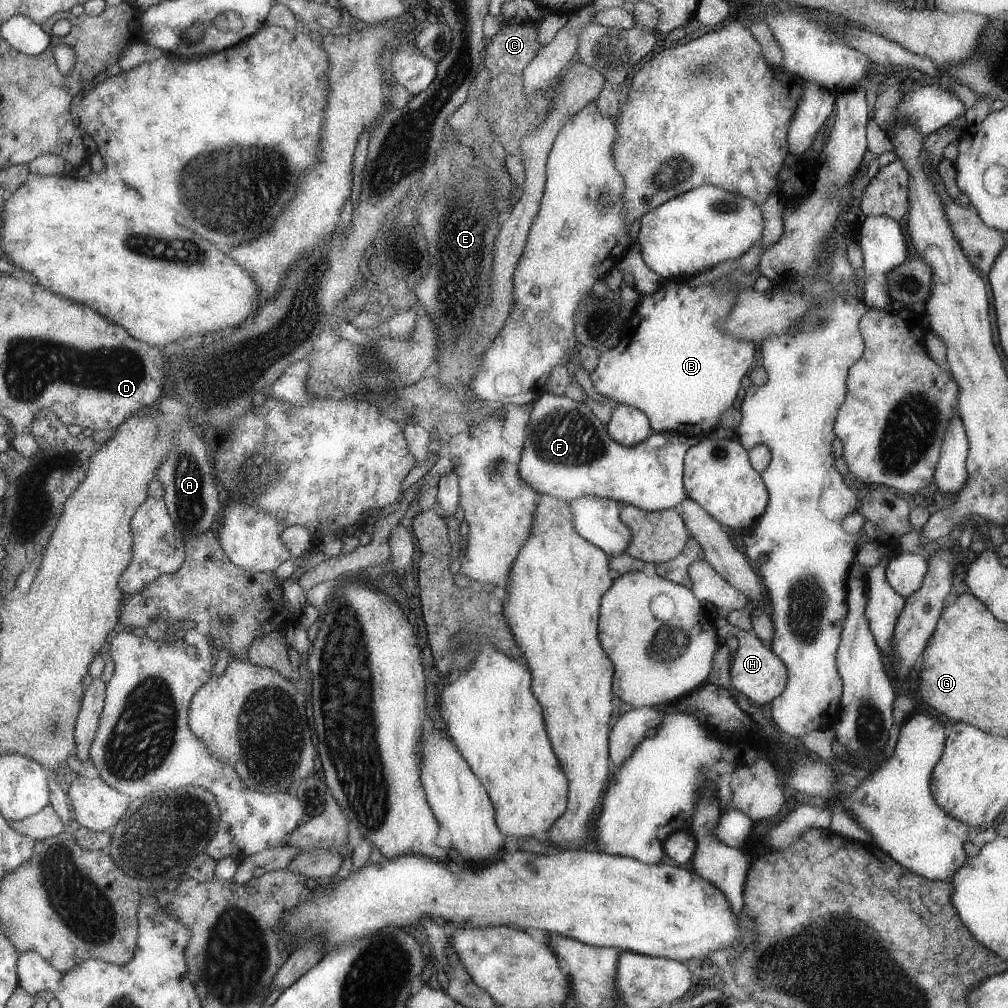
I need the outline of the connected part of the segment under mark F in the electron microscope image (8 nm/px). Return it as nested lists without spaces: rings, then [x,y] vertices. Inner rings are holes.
[[[546,390],[531,402],[531,408],[526,409],[529,418],[524,429],[518,473],[537,495],[549,495],[566,501],[583,495],[598,496],[624,502],[625,505],[633,505],[644,511],[675,508],[687,498],[682,483],[682,466],[685,464],[686,450],[699,442],[702,436],[687,436],[671,431],[658,432],[652,433],[636,445],[626,447],[608,435],[584,403],[573,401],[564,394],[556,395]]]

